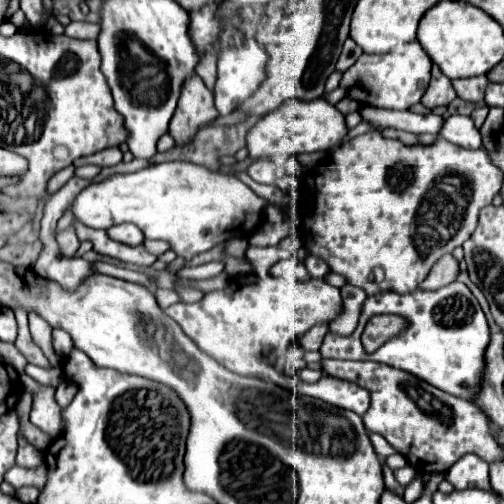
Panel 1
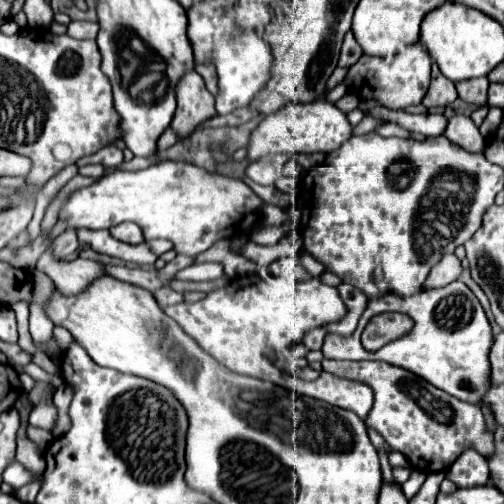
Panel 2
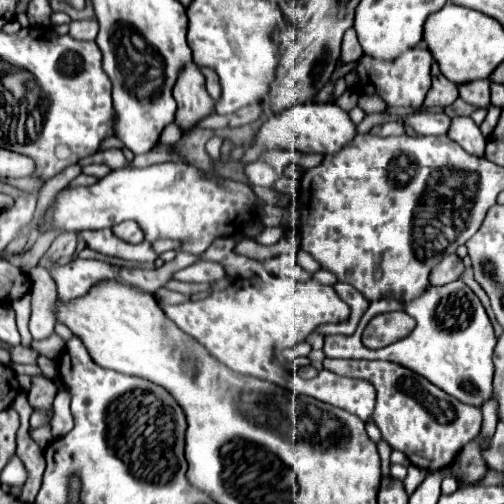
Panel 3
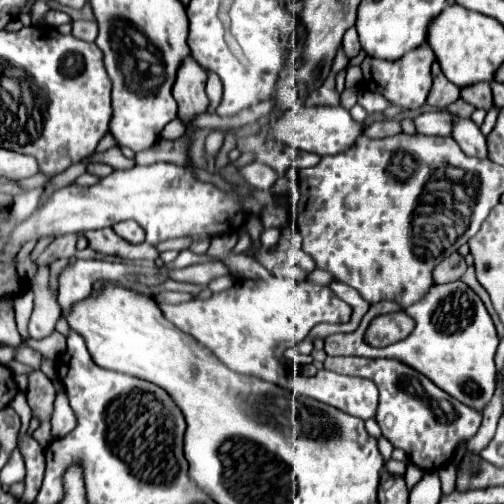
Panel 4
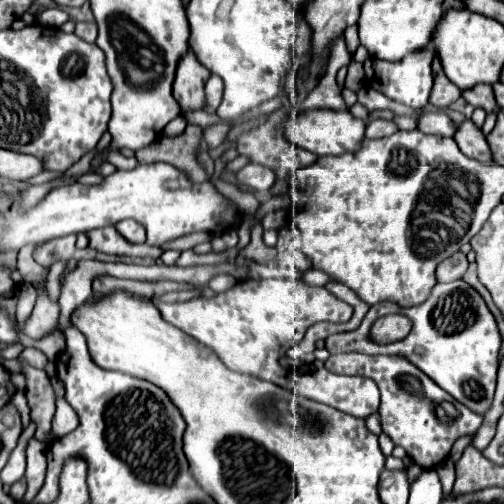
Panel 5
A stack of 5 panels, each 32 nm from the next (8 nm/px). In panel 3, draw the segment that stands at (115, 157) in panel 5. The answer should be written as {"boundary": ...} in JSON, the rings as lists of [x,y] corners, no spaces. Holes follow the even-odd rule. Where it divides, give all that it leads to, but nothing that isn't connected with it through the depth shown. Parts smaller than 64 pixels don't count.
{"boundary":[[[110,148],[110,150],[96,152],[96,154],[88,156],[88,158],[84,158],[80,164],[86,166],[86,164],[94,164],[94,162],[106,164],[106,166],[110,166],[112,170],[118,170],[118,168],[126,168],[126,166],[128,166],[128,160],[124,158],[124,154],[122,154],[120,148]]]}

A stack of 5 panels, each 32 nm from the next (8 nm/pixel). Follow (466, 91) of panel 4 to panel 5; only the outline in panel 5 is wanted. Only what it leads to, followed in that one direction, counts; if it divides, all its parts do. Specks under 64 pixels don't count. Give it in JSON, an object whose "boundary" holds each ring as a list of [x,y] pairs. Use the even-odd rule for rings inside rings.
{"boundary":[[[480,84],[476,88],[470,88],[468,92],[462,92],[462,96],[474,108],[484,108],[486,114],[492,114],[492,112],[498,112],[500,110],[498,104],[496,104],[496,100],[494,100],[494,90],[488,84]]]}

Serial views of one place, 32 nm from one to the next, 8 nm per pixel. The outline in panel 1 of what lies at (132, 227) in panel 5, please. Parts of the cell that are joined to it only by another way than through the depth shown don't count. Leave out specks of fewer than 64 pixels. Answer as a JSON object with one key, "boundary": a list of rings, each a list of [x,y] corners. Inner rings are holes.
{"boundary":[[[134,224],[112,226],[112,228],[108,228],[108,236],[112,236],[112,240],[120,240],[122,244],[128,244],[128,246],[136,246],[136,244],[144,242],[140,228]]]}

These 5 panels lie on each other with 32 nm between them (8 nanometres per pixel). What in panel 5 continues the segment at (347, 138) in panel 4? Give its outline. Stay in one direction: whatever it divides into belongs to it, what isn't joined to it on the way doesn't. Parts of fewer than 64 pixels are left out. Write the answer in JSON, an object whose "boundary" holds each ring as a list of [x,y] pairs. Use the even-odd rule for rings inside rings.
{"boundary":[[[306,110],[302,114],[292,114],[284,124],[286,138],[296,146],[314,152],[316,156],[338,156],[344,152],[356,152],[364,140],[366,122],[354,118],[348,110]]]}

